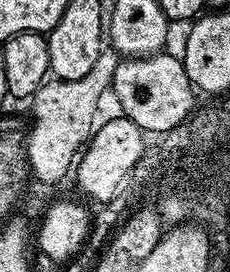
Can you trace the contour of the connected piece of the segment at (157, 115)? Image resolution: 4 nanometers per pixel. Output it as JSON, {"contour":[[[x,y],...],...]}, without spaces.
{"contour":[[[166,51],[150,56],[129,57],[120,60],[111,88],[122,105],[122,114],[134,121],[145,133],[163,135],[187,119],[196,107],[195,89],[182,60]]]}

